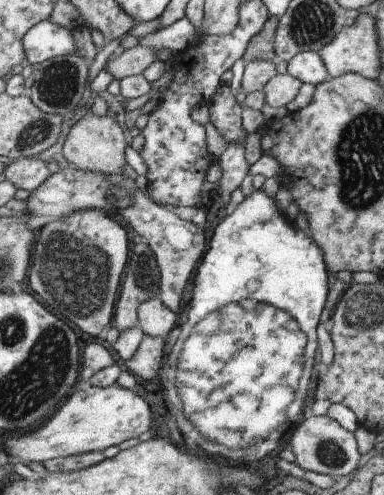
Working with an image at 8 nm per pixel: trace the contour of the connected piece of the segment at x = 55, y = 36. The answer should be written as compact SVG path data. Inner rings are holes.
M47 20L29 28L21 40L26 60L40 64L52 57L74 53L72 28L77 26L72 24L64 29Z

